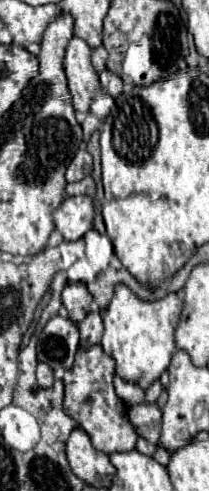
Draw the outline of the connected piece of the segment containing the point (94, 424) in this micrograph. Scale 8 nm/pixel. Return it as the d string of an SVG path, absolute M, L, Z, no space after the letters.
M94 345L90 349L78 349L76 361L72 369L64 375L66 395L64 395L64 409L66 413L78 421L78 425L88 433L92 439L94 449L110 455L116 451L132 451L136 445L138 435L134 433L134 427L124 417L124 403L114 393L114 361L106 357L100 345Z

